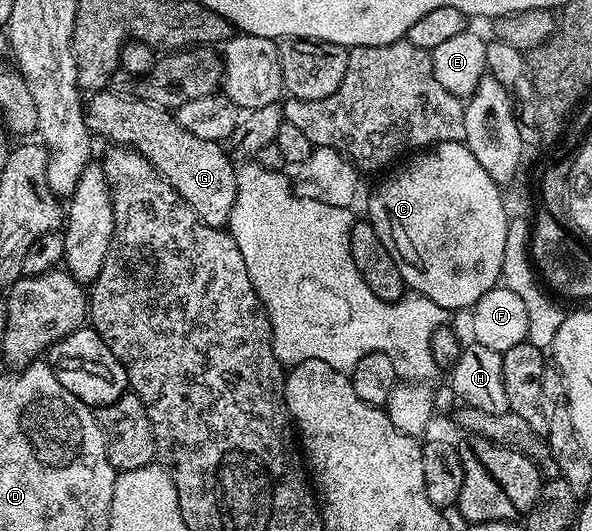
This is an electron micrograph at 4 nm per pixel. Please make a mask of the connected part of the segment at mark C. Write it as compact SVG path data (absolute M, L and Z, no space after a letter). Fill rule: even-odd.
M461 141L440 142L432 147L426 148L424 151L418 152L416 155L410 156L408 160L409 159L410 161L407 162L398 173L391 174L390 177L370 195L367 219L372 223L375 235L381 240L383 247L387 247L391 259L395 259L395 263L399 267L399 275L414 294L431 299L431 303L435 303L447 311L465 308L465 310L468 310L476 304L485 292L491 291L493 287L502 280L501 268L503 267L503 251L504 244L507 240L509 221L509 215L505 213L502 186L498 185L495 179L491 179L491 175L487 175L487 171L483 171L483 166L480 165L479 159L475 159L475 155L471 155L471 151Z

